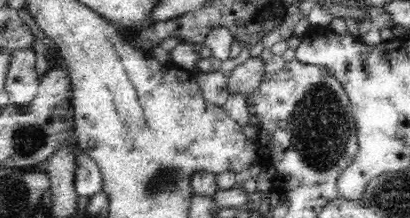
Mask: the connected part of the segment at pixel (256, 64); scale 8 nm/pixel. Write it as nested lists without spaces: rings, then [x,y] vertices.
[[[260,56],[250,57],[237,65],[228,73],[228,93],[246,95],[252,93],[263,80],[264,67],[264,60]]]

